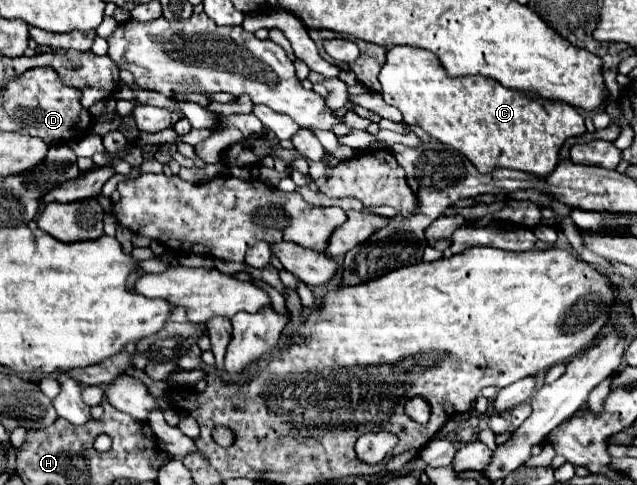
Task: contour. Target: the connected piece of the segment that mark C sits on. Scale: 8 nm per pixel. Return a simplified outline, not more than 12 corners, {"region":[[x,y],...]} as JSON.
{"region":[[392,47],[378,75],[404,121],[496,167],[548,177],[570,105]]}

